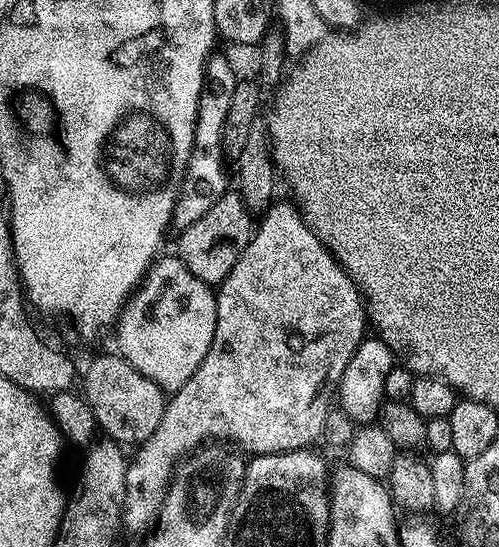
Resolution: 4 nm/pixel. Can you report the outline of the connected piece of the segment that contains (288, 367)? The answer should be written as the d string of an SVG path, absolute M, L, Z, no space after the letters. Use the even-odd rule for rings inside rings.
M272 203L271 207L262 213L263 221L254 225L251 233L249 246L237 258L237 266L229 270L229 274L224 278L222 284L218 285L215 292L217 302L217 330L213 334L213 342L209 346L209 354L201 358L201 366L193 373L193 378L185 382L168 399L167 409L161 418L161 426L153 432L145 443L138 445L134 449L135 457L132 455L127 461L127 473L125 474L125 498L123 499L123 523L129 529L139 528L142 524L150 525L158 520L159 511L163 505L163 499L167 493L167 483L171 481L171 474L175 470L175 465L179 463L181 457L197 448L209 436L225 436L237 440L249 453L257 456L265 454L277 454L278 452L292 452L298 448L311 448L314 440L327 428L327 415L333 408L333 397L339 387L341 374L345 374L345 366L349 366L349 358L357 350L357 346L365 339L365 333L369 328L369 317L365 307L363 294L359 287L355 285L355 279L341 267L334 254L322 244L317 238L317 234L311 227L303 221L303 214L294 203L279 204Z

